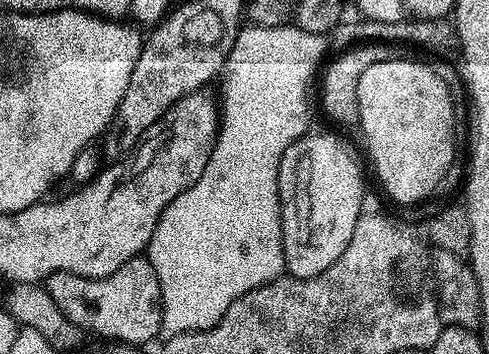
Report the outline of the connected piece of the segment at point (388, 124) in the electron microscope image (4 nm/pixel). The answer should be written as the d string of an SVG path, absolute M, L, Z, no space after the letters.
M422 61L374 63L366 67L366 71L362 71L362 79L358 79L358 129L364 132L364 141L372 156L372 169L381 187L388 192L390 200L400 205L416 205L426 200L456 161L457 106L448 84L433 71L431 64L423 65Z

